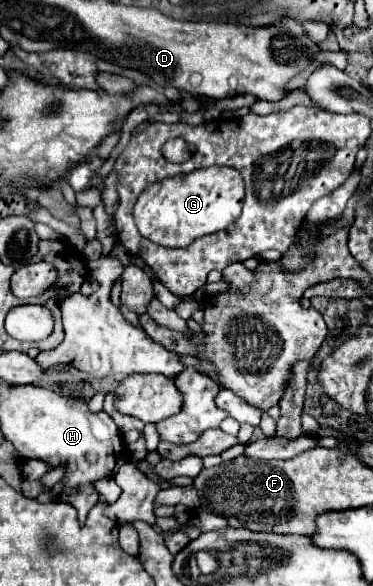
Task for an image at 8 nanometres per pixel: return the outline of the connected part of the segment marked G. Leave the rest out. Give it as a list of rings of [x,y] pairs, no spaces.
[[[199,168],[191,174],[179,174],[155,184],[149,184],[135,204],[135,224],[139,232],[161,246],[181,248],[189,246],[195,238],[215,234],[227,228],[243,206],[243,178],[231,168]]]

